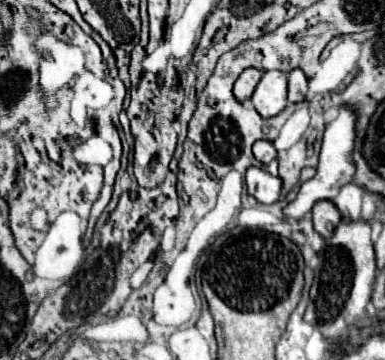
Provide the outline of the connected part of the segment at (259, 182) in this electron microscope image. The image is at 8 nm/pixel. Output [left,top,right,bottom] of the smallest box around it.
[245,166,281,204]

